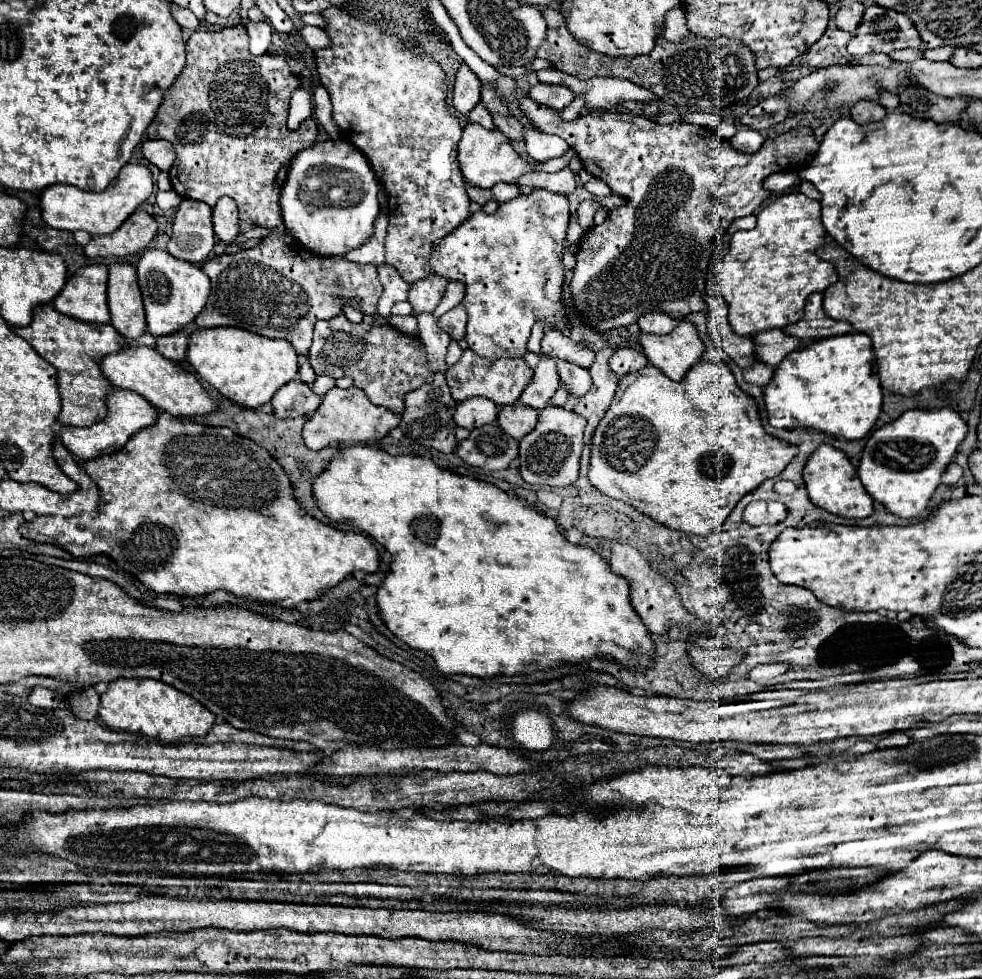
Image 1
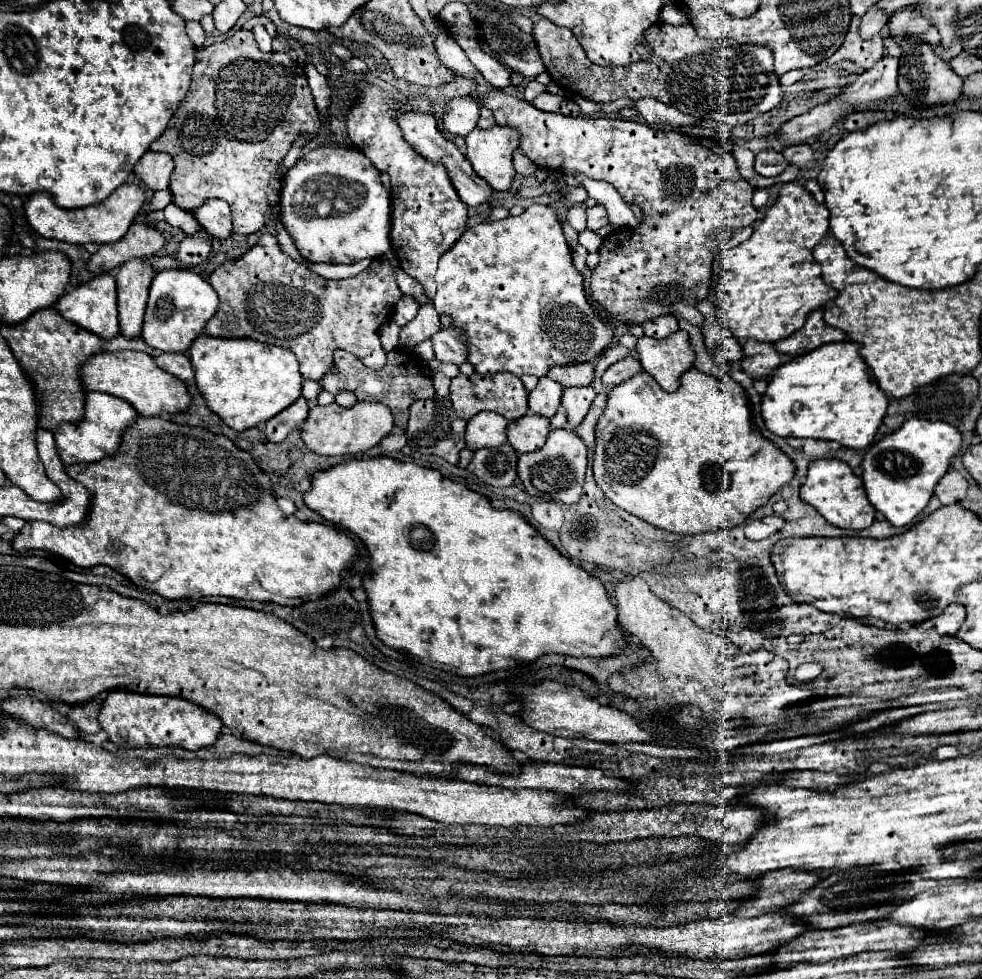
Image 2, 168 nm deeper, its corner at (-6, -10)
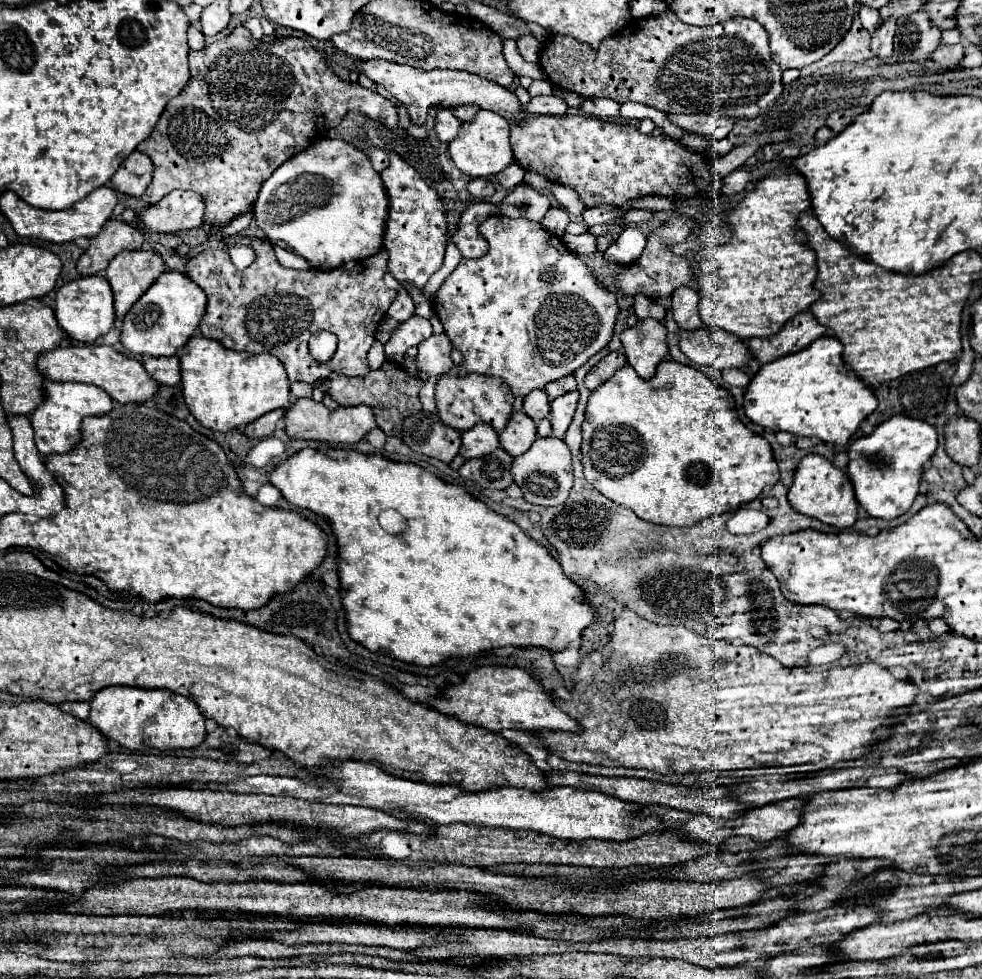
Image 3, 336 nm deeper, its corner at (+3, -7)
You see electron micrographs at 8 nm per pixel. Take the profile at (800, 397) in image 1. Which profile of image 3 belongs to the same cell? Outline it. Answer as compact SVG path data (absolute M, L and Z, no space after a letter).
M822 336L798 354L788 354L786 358L764 364L744 392L744 412L754 424L772 428L774 432L786 430L796 436L816 436L822 442L844 446L848 444L860 422L876 410L878 400L860 378L854 378L852 372L842 372L842 366L842 342L838 342L838 338L834 336Z

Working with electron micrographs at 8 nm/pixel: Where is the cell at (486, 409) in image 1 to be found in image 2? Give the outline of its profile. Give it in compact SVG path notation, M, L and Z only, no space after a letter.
M483 411L471 417L465 429L465 441L469 449L481 449L481 447L497 447L507 441L505 429L507 429L507 419L499 413Z

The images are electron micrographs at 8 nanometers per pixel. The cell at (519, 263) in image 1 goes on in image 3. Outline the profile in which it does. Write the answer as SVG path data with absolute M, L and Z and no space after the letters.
M500 214L484 220L478 232L486 238L488 252L478 260L462 258L432 300L452 348L462 352L464 360L458 366L458 376L476 372L496 376L514 396L526 396L536 388L542 390L548 382L572 374L608 344L618 314L616 294L604 288L584 260L570 252L560 238L546 232L538 222L512 220Z

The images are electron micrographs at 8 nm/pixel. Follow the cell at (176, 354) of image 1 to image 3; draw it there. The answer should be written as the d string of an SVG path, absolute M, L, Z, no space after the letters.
M176 356L170 358L144 358L144 368L146 372L150 372L150 376L158 382L158 384L166 384L166 386L178 386L180 384L180 364Z

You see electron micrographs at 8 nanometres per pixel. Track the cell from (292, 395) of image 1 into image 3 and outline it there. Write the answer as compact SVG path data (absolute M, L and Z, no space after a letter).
M274 410L274 412L268 412L260 418L256 418L254 422L250 422L246 428L244 428L244 434L248 438L268 438L272 436L272 432L276 430L276 424L282 420L284 416L284 410Z

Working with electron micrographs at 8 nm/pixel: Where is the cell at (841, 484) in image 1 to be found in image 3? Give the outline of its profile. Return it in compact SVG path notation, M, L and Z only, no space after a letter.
M808 454L798 462L794 472L794 484L788 490L788 500L792 508L800 514L806 514L836 528L850 528L858 518L858 502L854 498L852 482L840 468L830 464L820 454Z

